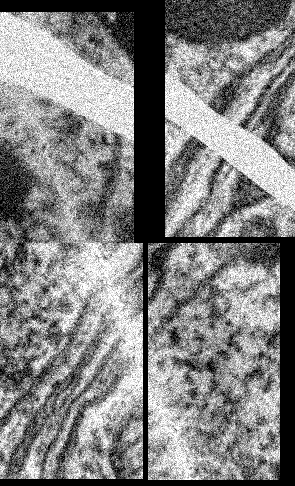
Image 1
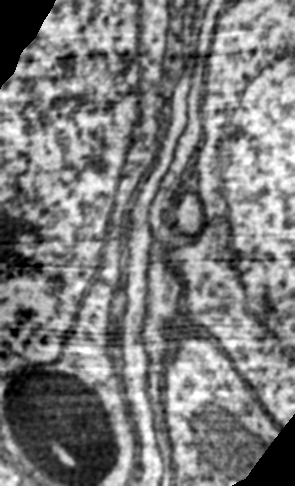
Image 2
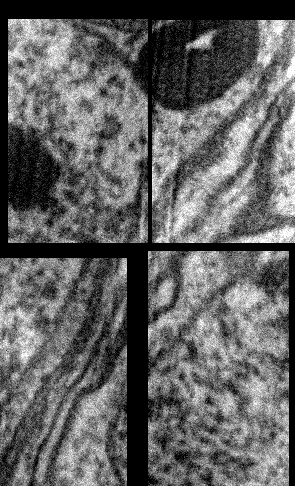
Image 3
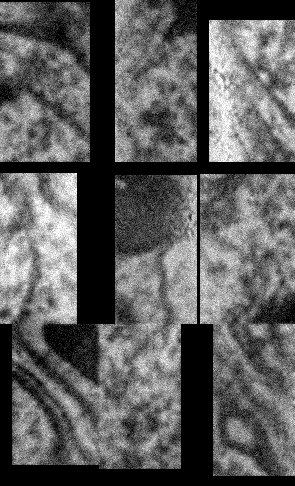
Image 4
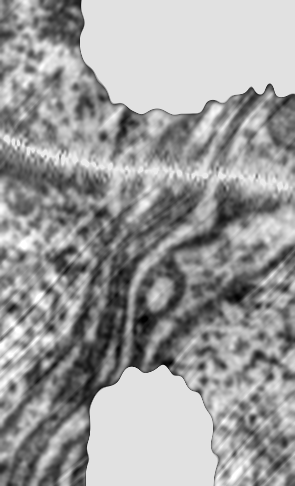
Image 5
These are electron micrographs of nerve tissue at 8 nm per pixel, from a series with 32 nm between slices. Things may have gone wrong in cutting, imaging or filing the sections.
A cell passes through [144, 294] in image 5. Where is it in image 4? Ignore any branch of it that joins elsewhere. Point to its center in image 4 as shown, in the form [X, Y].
[237, 432]

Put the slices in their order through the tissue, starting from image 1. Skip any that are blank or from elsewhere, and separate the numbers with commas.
1, 3, 4, 2, 5

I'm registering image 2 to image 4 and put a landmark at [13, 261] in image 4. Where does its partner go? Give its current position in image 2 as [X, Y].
[258, 107]

